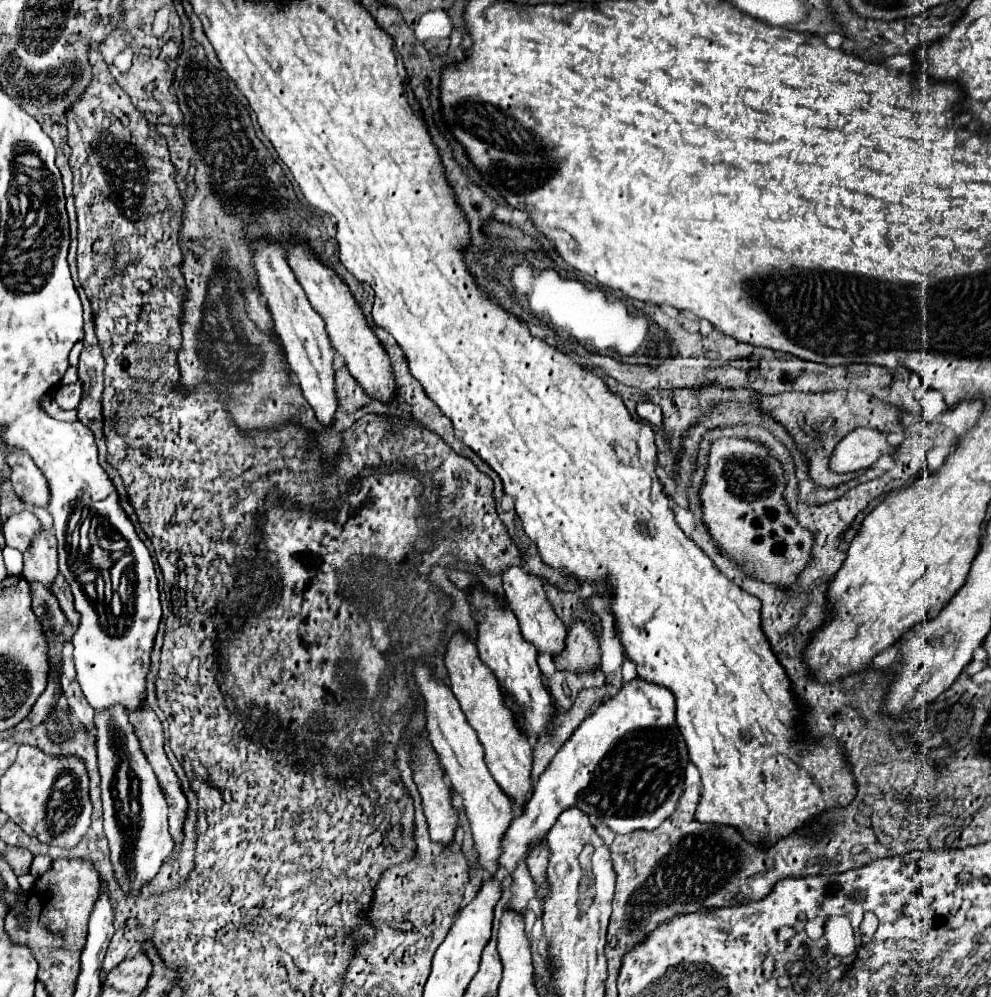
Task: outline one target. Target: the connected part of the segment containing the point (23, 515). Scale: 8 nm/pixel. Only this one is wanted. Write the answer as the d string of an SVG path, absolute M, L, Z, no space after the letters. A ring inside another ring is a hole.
M24 510L18 514L12 514L6 522L4 522L4 538L6 544L10 548L16 548L20 552L26 552L26 548L30 546L30 540L34 538L34 532L40 528L40 520Z

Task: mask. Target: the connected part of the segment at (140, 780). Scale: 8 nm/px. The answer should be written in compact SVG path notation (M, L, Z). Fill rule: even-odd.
M120 704L110 706L106 710L96 710L94 724L98 730L96 746L98 746L98 766L100 766L100 776L102 776L100 788L102 788L102 804L104 804L104 832L110 842L114 876L124 892L138 896L142 884L148 884L156 876L164 858L174 848L174 840L168 832L168 802L164 798L164 792L158 784L158 778L150 762L146 760L140 748L140 740L134 734L134 726L128 722L126 710Z

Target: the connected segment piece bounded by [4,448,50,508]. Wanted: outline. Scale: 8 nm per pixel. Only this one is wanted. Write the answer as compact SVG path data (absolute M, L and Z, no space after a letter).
M6 450L6 462L10 466L10 480L14 484L16 494L28 502L46 508L46 500L50 498L48 494L48 484L42 472L36 468L32 458L26 452L20 450Z

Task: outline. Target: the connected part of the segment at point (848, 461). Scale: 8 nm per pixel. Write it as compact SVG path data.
M856 428L850 432L830 458L830 470L844 474L844 472L858 472L870 468L880 456L894 454L896 446L888 444L886 434L872 428Z

